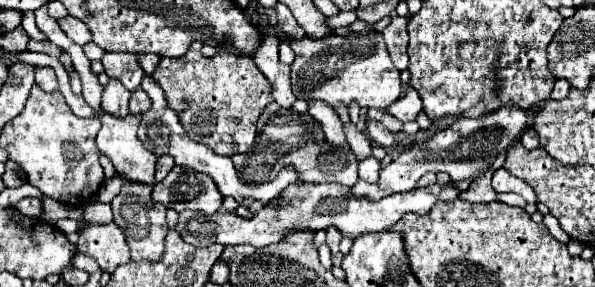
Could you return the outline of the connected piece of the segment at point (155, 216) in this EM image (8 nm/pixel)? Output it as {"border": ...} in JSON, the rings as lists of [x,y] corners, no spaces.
{"border":[[[127,181],[123,185],[123,189],[119,191],[119,195],[111,201],[113,221],[125,233],[125,241],[129,245],[131,259],[149,259],[149,261],[155,261],[155,257],[163,255],[163,241],[165,241],[165,235],[169,231],[169,225],[165,221],[167,207],[159,205],[159,203],[153,203],[151,201],[151,193],[153,193],[151,185],[143,185],[143,183],[139,185],[139,183]]]}

